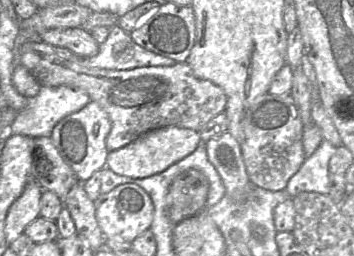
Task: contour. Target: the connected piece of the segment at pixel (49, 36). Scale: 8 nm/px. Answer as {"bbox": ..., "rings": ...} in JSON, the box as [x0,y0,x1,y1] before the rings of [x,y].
{"bbox":[40,28,99,58],"rings":[[[83,28],[50,29],[40,39],[50,45],[66,48],[81,58],[93,57],[99,51],[99,45],[90,31]]]}

